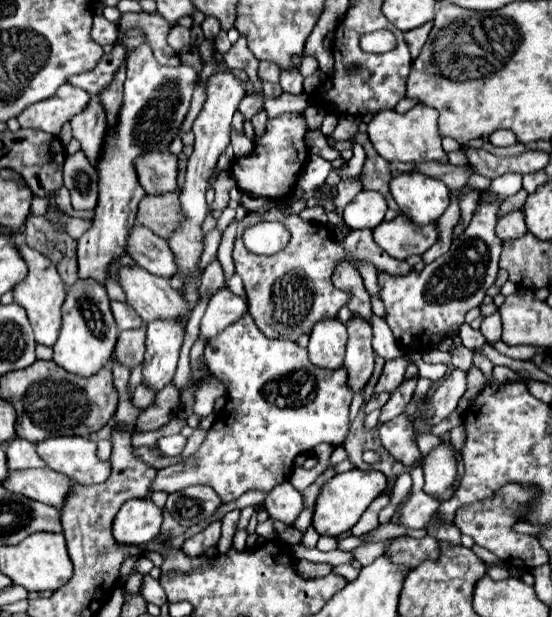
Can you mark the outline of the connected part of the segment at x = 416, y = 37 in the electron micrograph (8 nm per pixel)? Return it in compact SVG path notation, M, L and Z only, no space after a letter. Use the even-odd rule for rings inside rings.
M428 22L428 24L420 26L420 28L414 28L414 30L410 30L410 32L404 34L406 44L408 44L408 48L410 48L410 54L412 54L412 60L418 58L418 54L420 54L420 50L422 50L424 42L426 42L426 38L428 38L430 28L432 28L432 22Z

